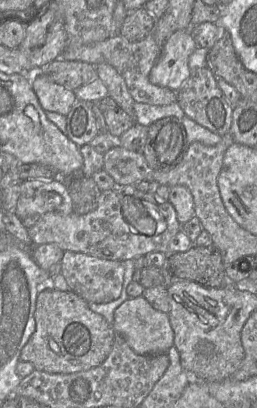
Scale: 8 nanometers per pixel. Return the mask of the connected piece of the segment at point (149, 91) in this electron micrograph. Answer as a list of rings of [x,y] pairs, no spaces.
[[[115,34],[94,44],[67,45],[58,59],[83,61],[95,66],[100,63],[107,63],[122,75],[135,102],[164,106],[176,102],[177,93],[168,88],[154,85],[149,80],[150,72],[160,56],[162,46],[157,43],[153,34],[149,34],[144,39],[136,42],[131,42],[120,34]]]

